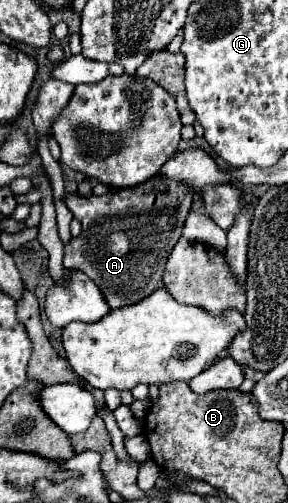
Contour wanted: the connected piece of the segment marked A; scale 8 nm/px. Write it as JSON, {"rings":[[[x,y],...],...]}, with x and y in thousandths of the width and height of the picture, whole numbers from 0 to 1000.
{"rings":[[[528,358],[500,370],[438,374],[417,386],[319,386],[313,394],[222,390],[236,417],[285,441],[285,465],[222,493],[222,529],[306,545],[354,577],[382,612],[472,604],[535,581],[563,557],[590,497],[632,469],[674,378],[632,362],[576,362],[576,382],[563,382],[549,366]]]}

